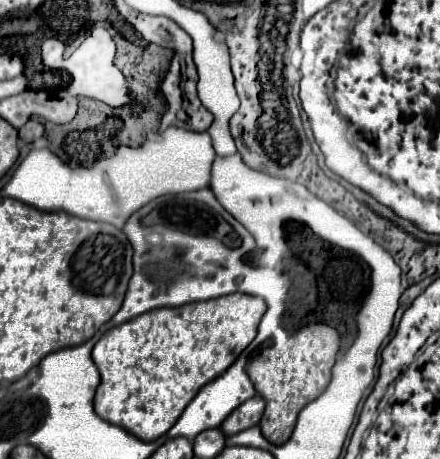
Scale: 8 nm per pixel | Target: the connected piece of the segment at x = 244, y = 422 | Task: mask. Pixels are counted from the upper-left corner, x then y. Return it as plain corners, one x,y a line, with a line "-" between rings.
254,396
242,406
238,406
238,410
234,410
234,414
230,414
230,418
226,418
226,422
222,422
220,428
226,436
238,434
250,426
256,426
262,414
264,414
264,400
260,396

